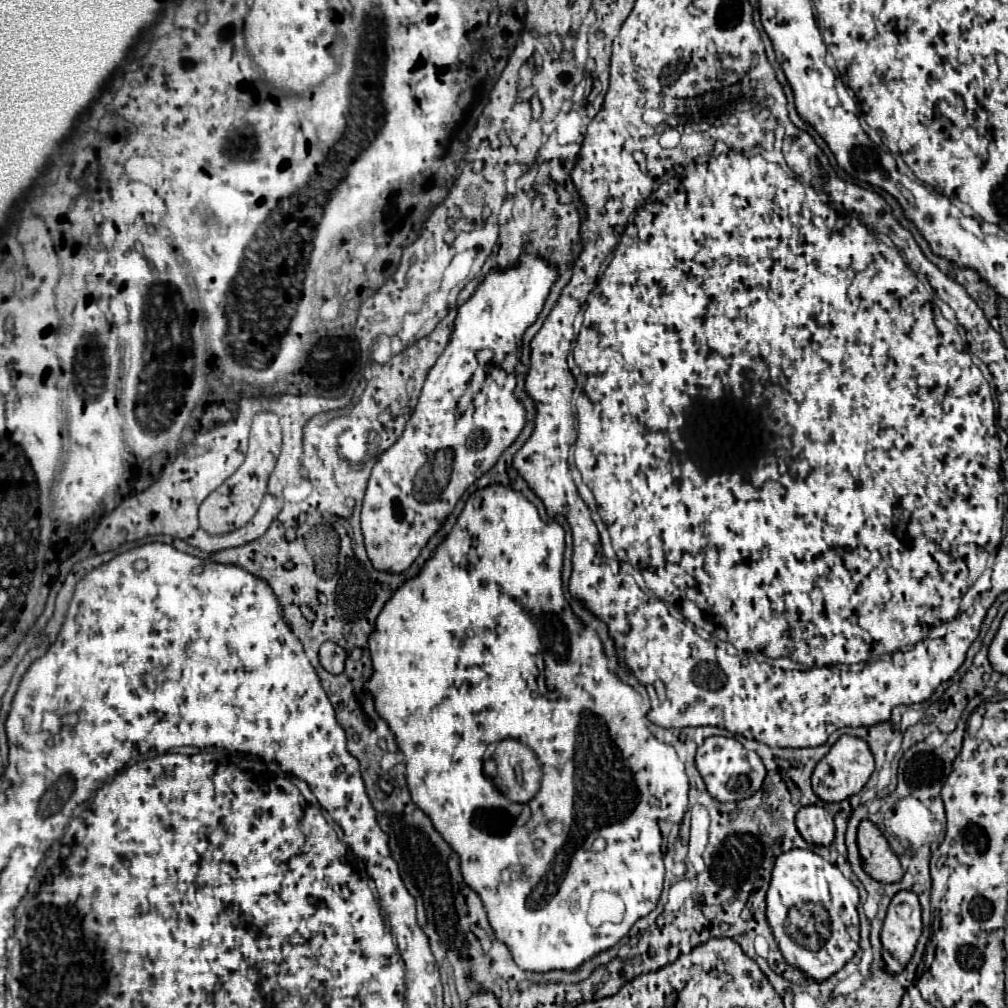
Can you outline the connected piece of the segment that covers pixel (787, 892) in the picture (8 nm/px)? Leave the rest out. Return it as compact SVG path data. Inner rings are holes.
M795 848L777 858L773 874L771 874L771 884L767 890L767 922L773 930L773 936L779 944L783 958L791 966L803 970L809 978L813 978L817 982L827 980L853 958L855 950L859 948L857 904L859 904L857 886L849 878L845 878L837 866L833 866L825 858L821 858L819 854L815 854L811 850ZM799 902L821 902L825 906L825 910L829 912L831 938L819 950L807 950L785 934L787 912L791 906L795 906Z

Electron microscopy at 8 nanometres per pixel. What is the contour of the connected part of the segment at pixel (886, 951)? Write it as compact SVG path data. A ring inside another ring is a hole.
M897 892L881 930L883 962L889 974L901 974L913 958L921 936L921 904L913 892Z

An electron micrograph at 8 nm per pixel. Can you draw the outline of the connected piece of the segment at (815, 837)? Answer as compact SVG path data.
M803 806L797 812L797 830L807 842L829 846L835 836L834 817L821 806Z

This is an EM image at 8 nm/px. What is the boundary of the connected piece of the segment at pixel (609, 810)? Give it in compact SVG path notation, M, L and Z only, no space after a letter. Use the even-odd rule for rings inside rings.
M491 484L487 488L479 490L479 506L475 500L467 500L463 512L459 514L459 520L453 524L453 530L445 540L435 548L433 556L421 566L419 574L407 582L403 582L393 596L385 602L383 610L377 616L375 630L369 634L369 652L373 662L373 674L367 680L367 690L373 694L375 710L377 714L389 724L391 732L395 734L397 746L405 756L407 772L405 780L411 792L413 802L431 818L435 830L443 836L443 840L459 854L461 862L461 874L465 884L479 894L489 924L495 932L495 938L503 942L515 964L521 970L529 972L551 972L551 970L567 970L575 972L581 968L587 960L593 956L613 948L623 936L627 936L629 928L643 916L655 910L657 900L663 890L663 878L665 878L665 866L663 858L667 850L673 846L675 838L679 836L683 816L687 812L687 792L689 792L689 778L685 774L685 766L679 760L675 748L671 744L659 742L649 730L647 730L647 718L643 710L643 700L639 692L631 686L619 680L609 668L607 668L607 654L603 650L603 642L595 630L585 630L585 624L573 614L569 602L563 596L563 528L559 522L543 522L539 518L537 508L519 492L501 484ZM615 702L621 702L625 710L617 708ZM627 708L637 708L641 718L627 718ZM505 738L519 740L521 744L527 744L539 758L543 778L541 778L541 790L539 794L527 802L527 808L531 810L529 820L523 826L515 826L515 818L521 812L521 804L515 804L507 800L485 776L483 772L483 754L487 744L501 742ZM553 820L559 820L563 824L563 832L555 834L551 832L549 824ZM595 838L603 838L607 842L603 852L589 852L587 848ZM597 890L609 890L617 892L625 902L625 920L621 924L603 924L599 928L593 928L587 924L587 910L589 900L593 892Z

